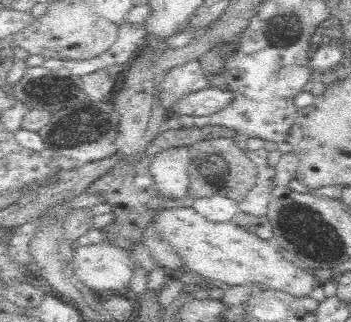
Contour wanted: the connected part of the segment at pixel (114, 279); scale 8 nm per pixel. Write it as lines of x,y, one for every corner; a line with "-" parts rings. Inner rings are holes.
105,241
85,246
79,244
71,258
77,279
95,292
127,288
139,266
137,261
127,255
125,249

